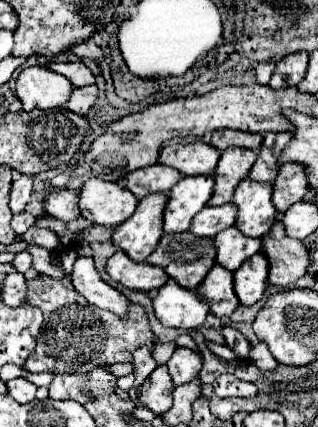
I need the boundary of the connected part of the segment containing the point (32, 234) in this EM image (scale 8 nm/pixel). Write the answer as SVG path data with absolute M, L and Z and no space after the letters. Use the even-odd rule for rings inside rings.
M31 228L23 234L23 240L25 242L33 242L33 244L39 244L39 246L45 246L47 250L51 252L57 252L57 246L59 246L59 238L57 234L53 234L51 230L41 230L41 228Z

